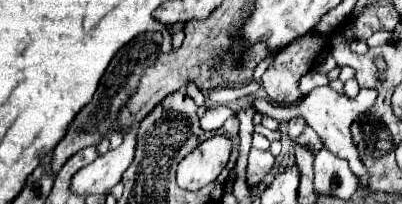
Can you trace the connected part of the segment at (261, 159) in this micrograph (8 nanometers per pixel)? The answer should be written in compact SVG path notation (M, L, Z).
M250 149L250 157L248 157L248 169L246 169L246 175L248 175L248 183L254 185L254 183L260 183L266 173L272 169L274 165L274 155L270 151L258 151L258 149Z

